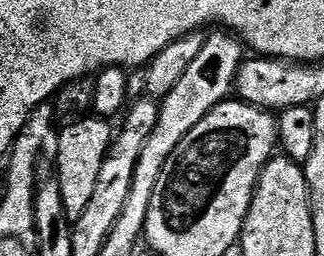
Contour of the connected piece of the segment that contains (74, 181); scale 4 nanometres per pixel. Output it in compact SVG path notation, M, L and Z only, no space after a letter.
M78 118L69 126L62 126L58 137L58 155L55 160L55 174L62 194L62 205L65 218L75 221L91 205L91 196L95 193L95 185L99 181L99 169L103 169L103 161L115 138L114 128L109 128L104 118Z

